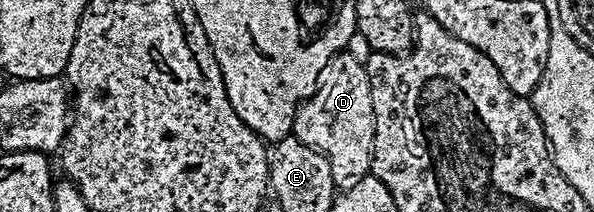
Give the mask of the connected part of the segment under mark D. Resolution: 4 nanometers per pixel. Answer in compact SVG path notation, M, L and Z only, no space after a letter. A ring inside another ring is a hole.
M350 53L334 55L325 65L315 94L296 109L293 134L327 156L336 188L349 188L368 174L375 150L375 114L365 64Z

